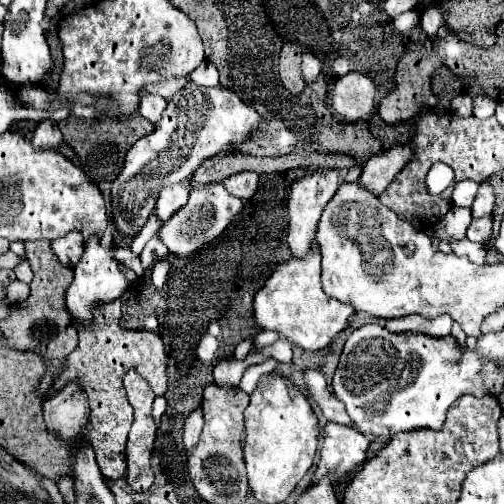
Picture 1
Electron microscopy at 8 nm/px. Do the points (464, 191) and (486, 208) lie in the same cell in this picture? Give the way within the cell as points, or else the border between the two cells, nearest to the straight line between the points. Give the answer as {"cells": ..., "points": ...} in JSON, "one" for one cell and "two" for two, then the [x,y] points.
{"cells":"two","points":[[470,207],[473,205],[473,202],[475,201],[475,196],[477,195],[479,183]]}

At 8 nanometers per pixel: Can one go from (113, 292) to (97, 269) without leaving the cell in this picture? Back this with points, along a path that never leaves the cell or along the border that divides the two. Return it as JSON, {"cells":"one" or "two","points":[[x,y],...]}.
{"cells":"one","points":[[109,281]]}

